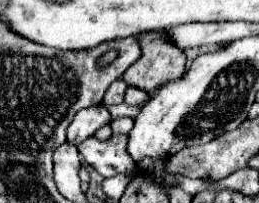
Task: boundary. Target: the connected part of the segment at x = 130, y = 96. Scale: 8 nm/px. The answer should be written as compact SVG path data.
M129 87L127 93L125 93L125 103L127 105L143 105L143 103L147 103L147 99L149 99L149 93L145 93L141 89L135 89L135 87Z

